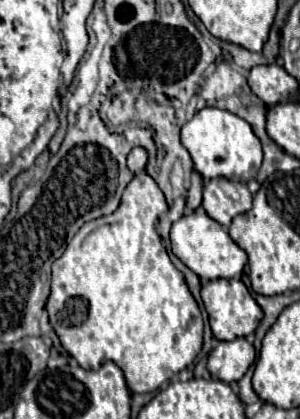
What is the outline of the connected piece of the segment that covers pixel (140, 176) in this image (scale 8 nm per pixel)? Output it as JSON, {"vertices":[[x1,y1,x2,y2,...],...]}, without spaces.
{"vertices":[[133,148,129,158,127,158,127,168,133,172,133,178,131,178,131,182,127,184,127,188,123,192,119,208,113,214,109,214,109,216,101,216,97,220,91,220,91,222,83,224,81,230,73,236,73,240,67,244,63,256,57,258,55,264,53,264,51,294,49,294,49,300,47,300,49,322,51,322,53,330,55,330,55,334,59,336,63,348,79,362,79,366,83,370,99,370,101,364,107,362,107,360,115,362,123,370,123,376,127,380,129,392,153,392,153,390,157,390,161,384,169,382,171,376,175,376,177,372,187,368,195,360,195,356,201,352,201,346,203,346,203,318,201,318,201,310,199,310,195,298,191,296,183,274,173,266,173,262,171,262,171,258,169,258,169,254,167,254,167,250,165,250,157,230,155,230,155,222,157,222,159,214,163,214,167,210,167,202,165,202,165,196,159,190,157,182,145,172,145,164,147,164,147,152,143,148]]}

